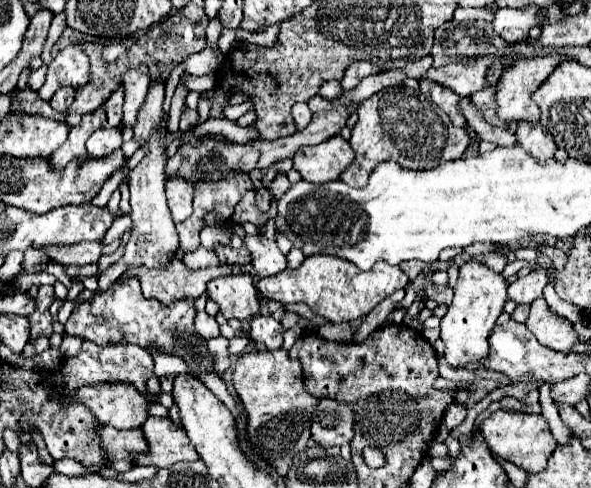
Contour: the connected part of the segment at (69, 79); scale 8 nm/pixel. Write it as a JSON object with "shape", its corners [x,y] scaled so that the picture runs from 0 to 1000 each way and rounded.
{"shape":[[[118,92],[105,100],[81,133],[78,170],[64,182],[64,199],[74,207],[85,207],[95,182],[108,174],[118,174],[129,182],[146,166],[149,166],[149,117],[142,113],[139,100]]]}

